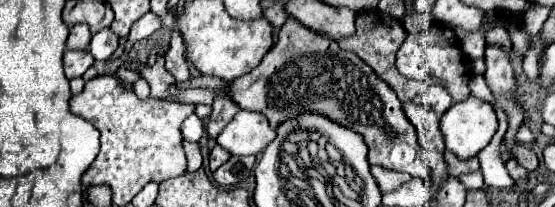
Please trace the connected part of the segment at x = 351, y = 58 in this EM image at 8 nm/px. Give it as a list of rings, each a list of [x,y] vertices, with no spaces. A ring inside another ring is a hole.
[[[296,19],[286,21],[278,33],[278,41],[254,71],[226,85],[226,95],[240,109],[264,113],[270,127],[274,129],[284,119],[310,109],[328,115],[332,121],[344,127],[352,127],[352,131],[358,131],[364,137],[370,149],[370,165],[404,171],[412,177],[424,179],[428,188],[432,185],[428,163],[422,159],[418,133],[406,119],[396,93],[360,57],[342,51],[336,43],[328,43],[324,35],[312,35],[312,31],[300,27]],[[398,149],[402,149],[402,155],[398,159],[394,157],[394,165],[390,161],[390,153]],[[404,149],[414,149],[416,155],[412,155],[412,159],[408,155],[404,157]]]

